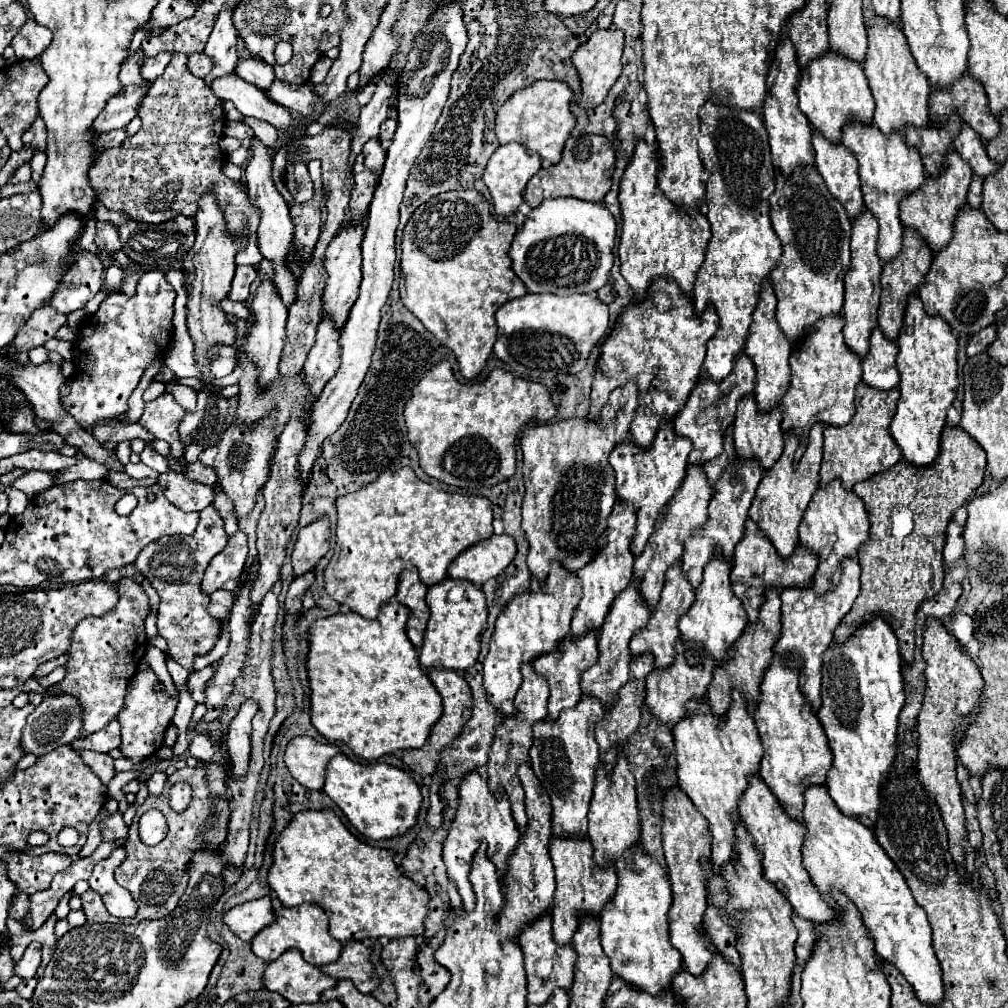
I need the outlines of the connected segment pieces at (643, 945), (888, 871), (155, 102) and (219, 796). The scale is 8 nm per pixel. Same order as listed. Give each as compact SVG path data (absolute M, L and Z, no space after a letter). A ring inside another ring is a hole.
M642 845L636 849L636 857L616 861L616 873L618 889L614 901L600 915L602 949L610 957L612 971L630 987L660 995L670 989L672 979L684 969L680 951L670 943L668 911L672 907L672 891L668 875L644 853Z
M810 787L804 799L804 823L808 833L802 855L804 867L818 893L840 915L842 907L832 897L832 891L842 891L858 907L864 925L868 925L868 931L876 941L876 953L906 977L922 1003L932 1007L940 1005L944 999L944 983L940 961L932 949L930 923L924 909L914 901L906 879L880 847L874 831L860 825L860 821L846 817L828 797L824 787Z
M172 53L164 75L152 81L138 117L142 119L140 131L120 147L102 151L88 171L98 201L132 221L158 225L178 213L196 215L198 201L210 189L216 189L232 236L247 234L245 248L235 257L236 264L258 266L263 259L257 243L258 209L250 203L245 182L233 181L222 173L224 155L218 147L226 123L222 99L212 93L204 79L188 71L184 53Z
M210 763L208 767L178 769L168 777L168 785L160 797L148 797L138 807L138 813L134 815L134 821L130 825L130 839L124 843L126 861L116 869L116 881L124 889L128 889L132 893L134 901L138 903L138 913L132 919L122 919L124 923L130 925L130 923L140 923L144 919L162 919L176 907L176 903L182 897L186 883L188 883L188 873L186 873L188 857L190 857L192 849L200 849L200 825L204 821L210 821L213 824L212 829L208 829L204 833L204 841L208 841L210 845L224 843L228 834L230 818L230 801L228 801L224 777L226 777L226 771L220 763ZM206 773L216 773L216 783L212 783L212 781L206 783L204 781ZM182 781L192 787L192 801L184 811L174 811L168 805L168 795L170 795L170 789ZM146 809L160 809L168 821L168 835L154 847L144 845L138 837L138 821Z

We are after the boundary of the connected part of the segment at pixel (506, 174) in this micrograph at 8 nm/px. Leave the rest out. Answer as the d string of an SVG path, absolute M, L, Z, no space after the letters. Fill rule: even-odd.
M506 143L506 145L500 145L494 155L490 157L488 165L486 165L486 171L482 175L482 181L486 183L486 187L490 189L490 195L492 195L492 201L494 201L494 211L496 215L500 217L508 217L512 215L514 211L518 211L520 203L522 203L522 195L524 195L524 189L526 189L526 183L528 179L538 173L538 169L542 167L542 157L538 157L538 153L530 153L524 145L520 143Z

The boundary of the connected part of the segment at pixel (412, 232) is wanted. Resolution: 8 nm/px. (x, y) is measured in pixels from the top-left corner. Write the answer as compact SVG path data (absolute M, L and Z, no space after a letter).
M456 189L432 197L432 201L420 205L404 227L402 237L402 281L400 297L402 303L432 331L446 347L450 347L458 359L460 373L466 379L474 379L484 369L492 347L496 343L498 325L494 313L516 297L524 297L526 285L516 277L510 259L510 245L516 235L516 227L508 221L498 221L490 213L490 203L478 191Z

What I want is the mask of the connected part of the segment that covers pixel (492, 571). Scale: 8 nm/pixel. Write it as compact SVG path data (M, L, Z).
M502 533L492 535L484 543L476 543L460 553L448 567L448 577L472 581L482 587L488 579L498 577L516 555L516 541Z

